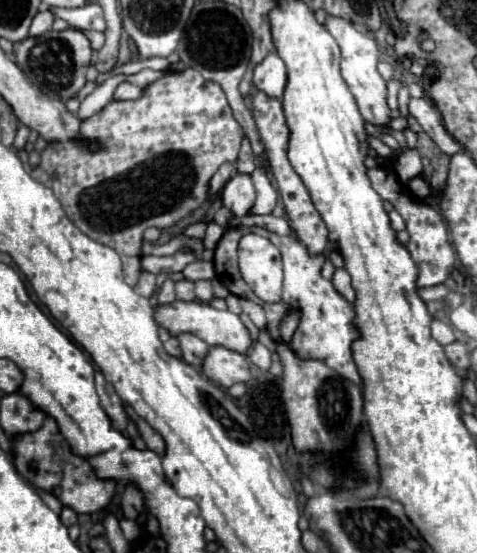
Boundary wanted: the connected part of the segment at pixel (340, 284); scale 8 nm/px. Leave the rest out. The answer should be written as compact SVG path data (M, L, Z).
M335 269L331 283L333 283L333 287L335 287L337 293L341 293L349 303L353 303L355 291L351 287L351 277L349 277L349 273L345 269Z

